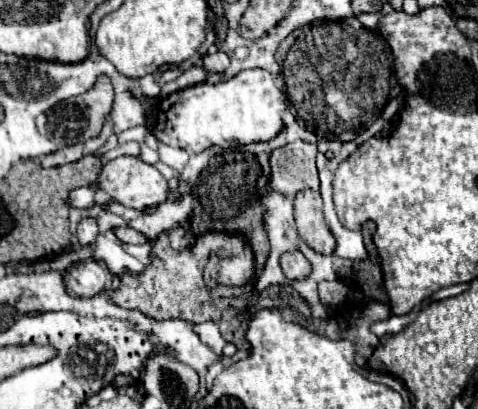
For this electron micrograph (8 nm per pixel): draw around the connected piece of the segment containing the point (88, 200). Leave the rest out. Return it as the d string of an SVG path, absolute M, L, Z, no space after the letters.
M80 186L80 188L74 188L70 194L68 194L68 206L72 208L80 208L80 210L90 210L96 200L94 200L94 194L96 194L96 188L94 186Z

